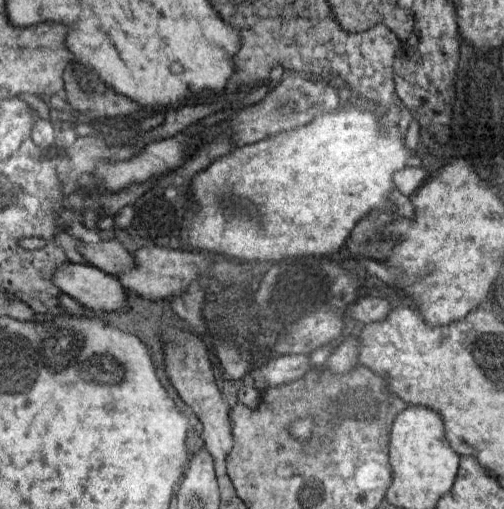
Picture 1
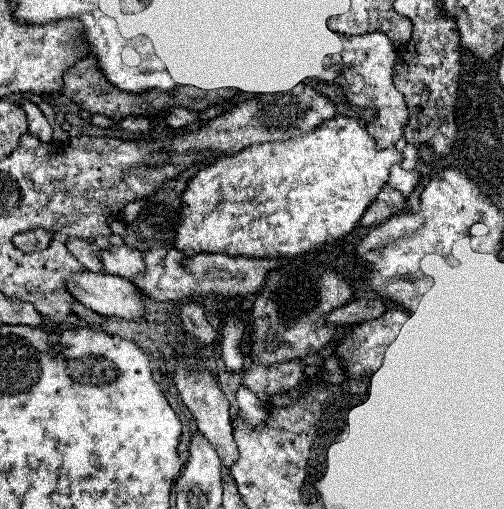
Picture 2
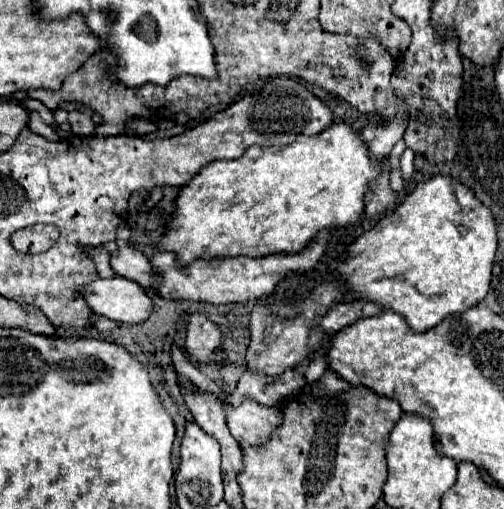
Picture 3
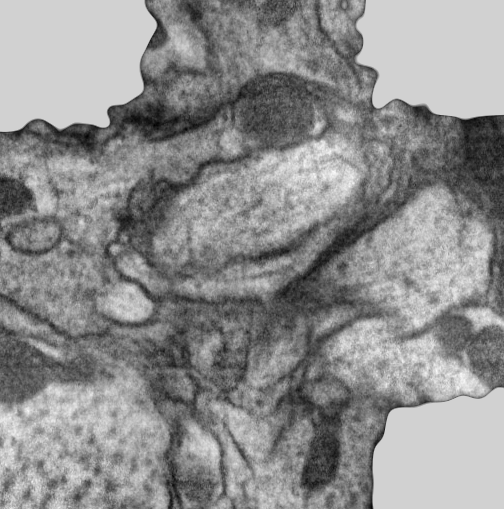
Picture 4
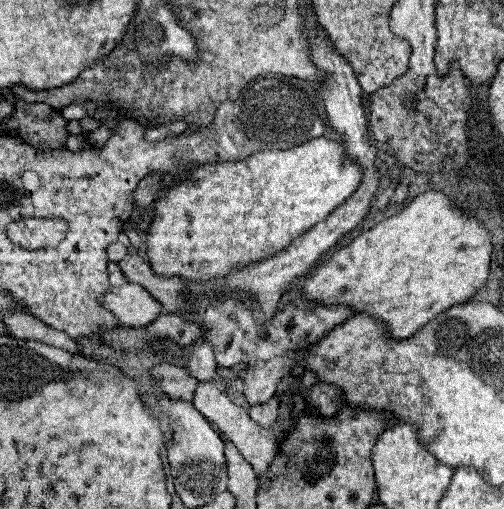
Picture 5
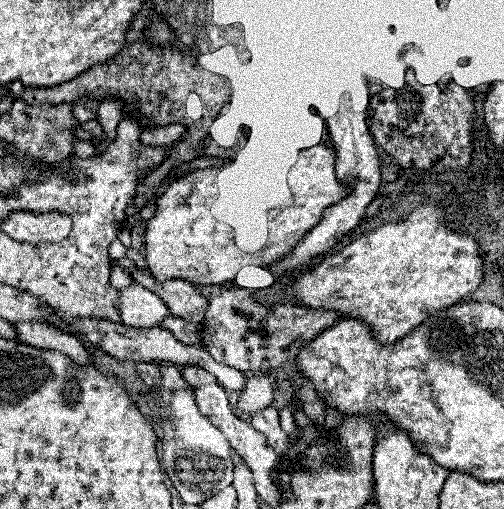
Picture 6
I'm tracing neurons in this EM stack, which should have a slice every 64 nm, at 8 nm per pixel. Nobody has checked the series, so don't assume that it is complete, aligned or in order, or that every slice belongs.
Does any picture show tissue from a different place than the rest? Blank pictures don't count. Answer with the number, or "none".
none

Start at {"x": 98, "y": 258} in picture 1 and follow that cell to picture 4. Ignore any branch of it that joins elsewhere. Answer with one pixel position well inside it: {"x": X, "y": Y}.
{"x": 133, "y": 265}

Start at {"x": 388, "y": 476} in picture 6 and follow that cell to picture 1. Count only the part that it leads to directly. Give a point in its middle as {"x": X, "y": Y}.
{"x": 425, "y": 467}

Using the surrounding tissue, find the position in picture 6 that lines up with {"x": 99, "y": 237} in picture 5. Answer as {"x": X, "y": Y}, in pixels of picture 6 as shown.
{"x": 99, "y": 237}

